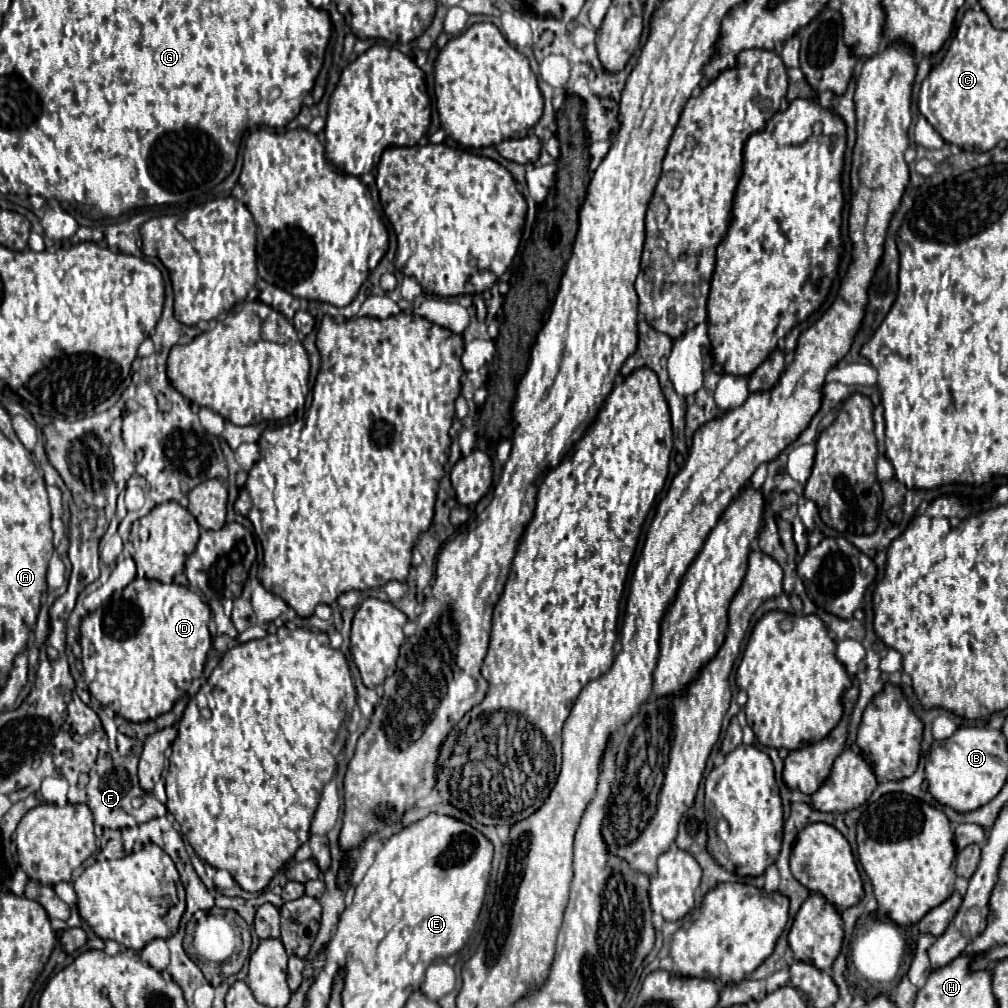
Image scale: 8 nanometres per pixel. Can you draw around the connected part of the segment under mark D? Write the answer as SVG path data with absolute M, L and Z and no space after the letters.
M134 579L128 587L116 591L100 609L84 617L80 625L82 675L90 695L104 707L110 707L116 715L134 723L168 713L188 691L190 683L202 675L206 655L212 649L208 621L210 607L188 587L176 583L164 585L152 579Z

